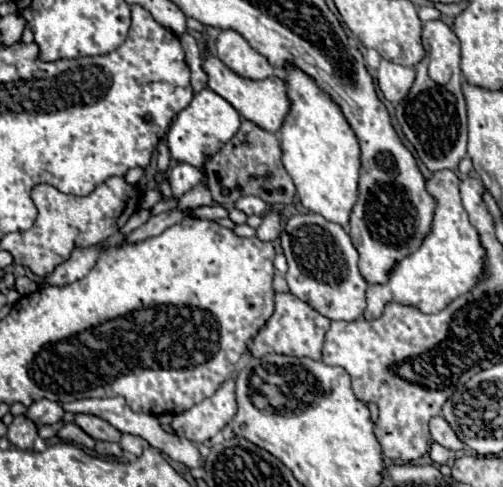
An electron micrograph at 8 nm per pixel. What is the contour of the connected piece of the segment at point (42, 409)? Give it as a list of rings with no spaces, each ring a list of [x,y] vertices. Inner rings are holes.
[[[39,400],[27,410],[27,418],[31,418],[35,424],[55,424],[63,418],[63,414],[63,408],[51,400]]]

